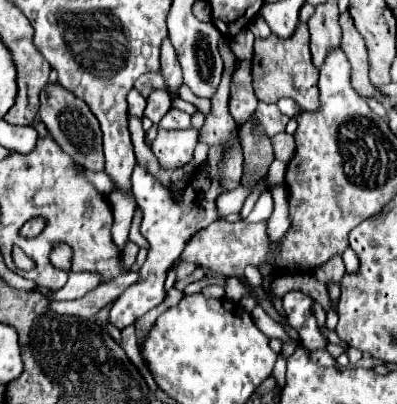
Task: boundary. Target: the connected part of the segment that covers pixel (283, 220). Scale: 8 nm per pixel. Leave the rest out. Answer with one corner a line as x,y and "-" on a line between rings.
275,185
271,189
271,195
275,199
275,209
269,219
269,235
273,241
277,241
289,229
289,213
287,213
287,203
285,203
285,189
281,185

